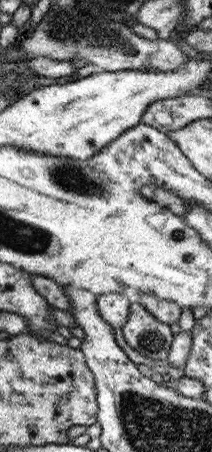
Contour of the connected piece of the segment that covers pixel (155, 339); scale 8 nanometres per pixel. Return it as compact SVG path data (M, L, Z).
M131 300L127 319L120 329L127 345L139 355L166 359L173 337L169 325L157 321L137 300Z

